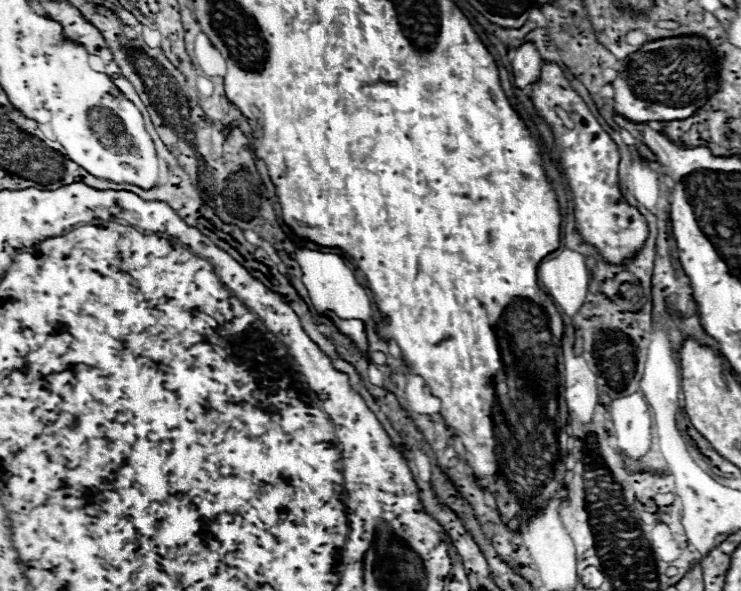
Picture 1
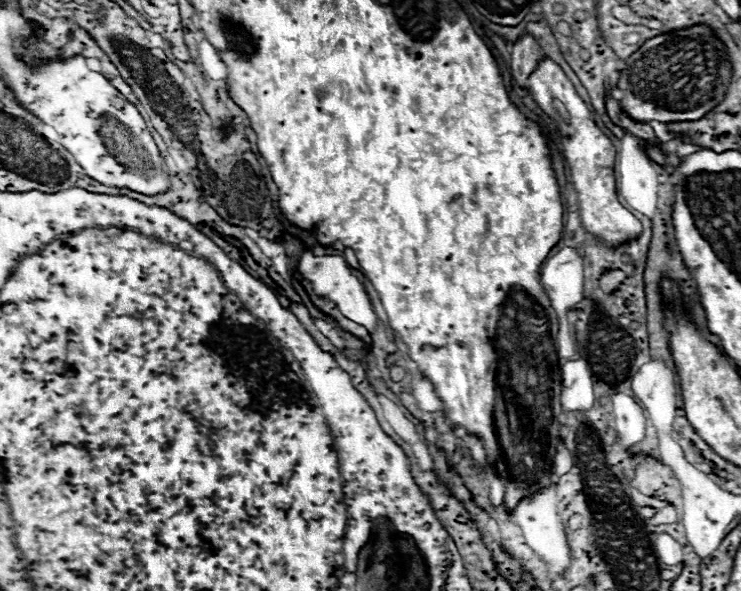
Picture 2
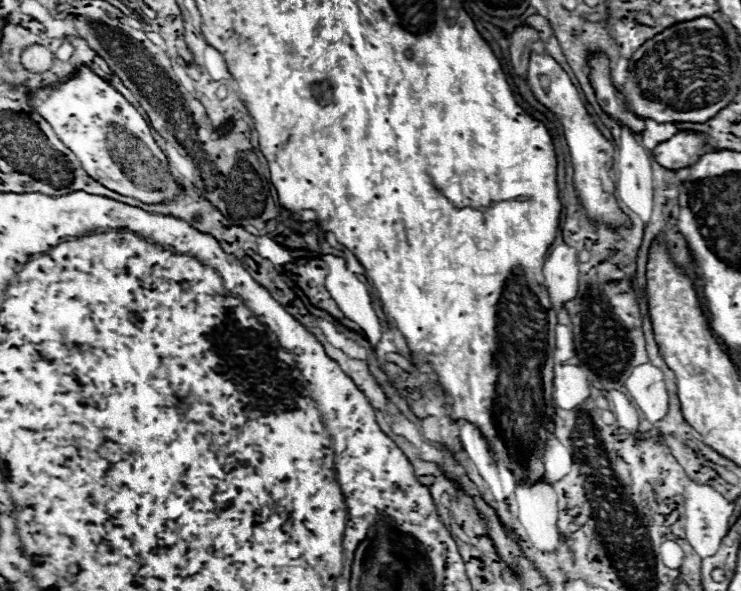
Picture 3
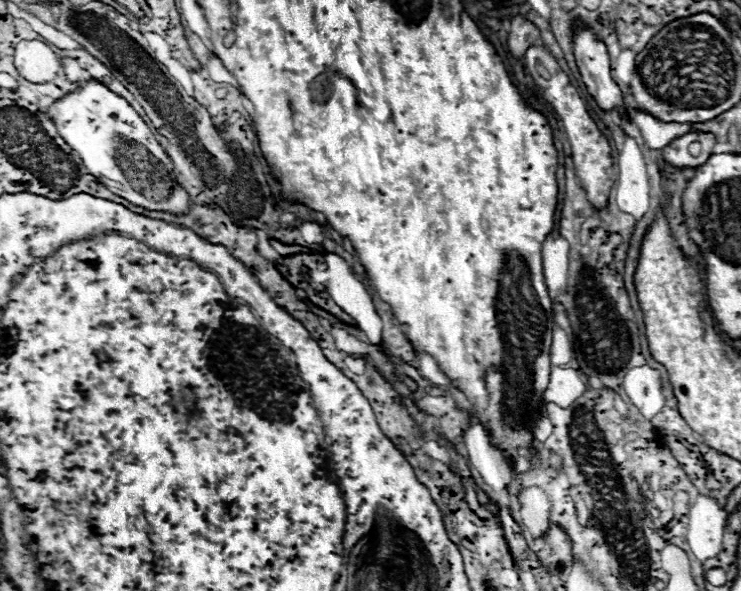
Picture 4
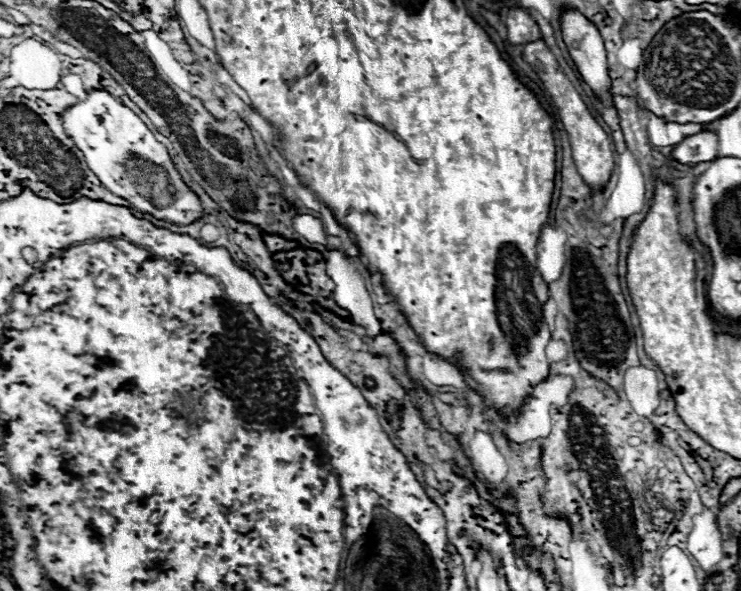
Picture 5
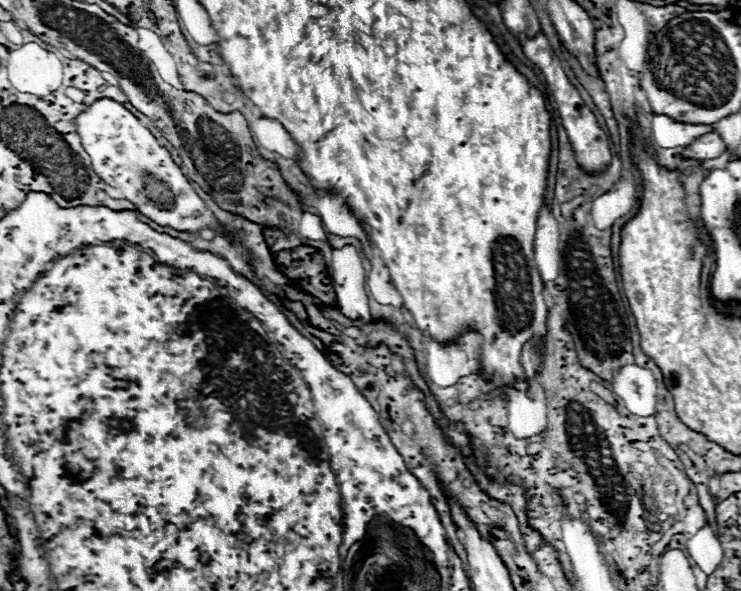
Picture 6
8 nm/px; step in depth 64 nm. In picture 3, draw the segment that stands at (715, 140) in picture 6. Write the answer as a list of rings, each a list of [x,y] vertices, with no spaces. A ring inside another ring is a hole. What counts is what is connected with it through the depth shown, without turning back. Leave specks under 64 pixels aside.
[[[682,130],[676,136],[672,136],[672,140],[658,144],[652,150],[652,156],[660,166],[664,166],[668,170],[678,170],[678,168],[686,168],[686,166],[694,164],[698,160],[698,156],[708,152],[708,148],[710,146],[708,146],[704,134]]]

